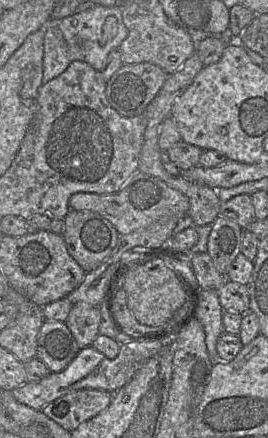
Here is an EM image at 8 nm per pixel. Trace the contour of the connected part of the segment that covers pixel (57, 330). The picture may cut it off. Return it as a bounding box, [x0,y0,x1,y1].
[36,322,79,373]

